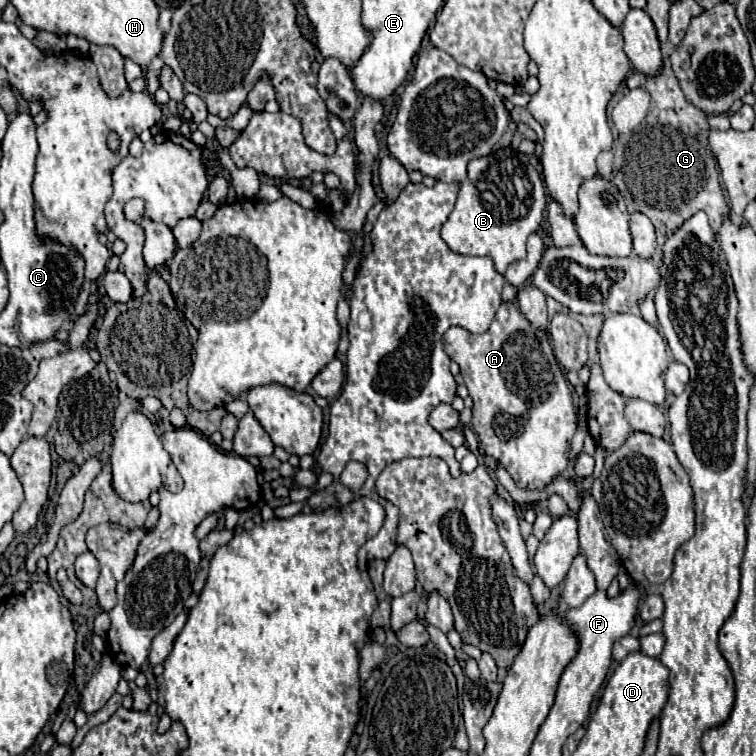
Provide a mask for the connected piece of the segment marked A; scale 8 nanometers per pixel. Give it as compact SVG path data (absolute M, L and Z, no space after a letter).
M504 301L496 311L490 329L482 335L472 335L462 327L450 327L444 333L444 351L460 365L464 385L474 399L472 429L478 433L486 455L492 455L510 473L522 489L544 489L568 467L568 451L576 433L576 409L568 383L554 359L546 331L540 331L520 315L516 301Z

